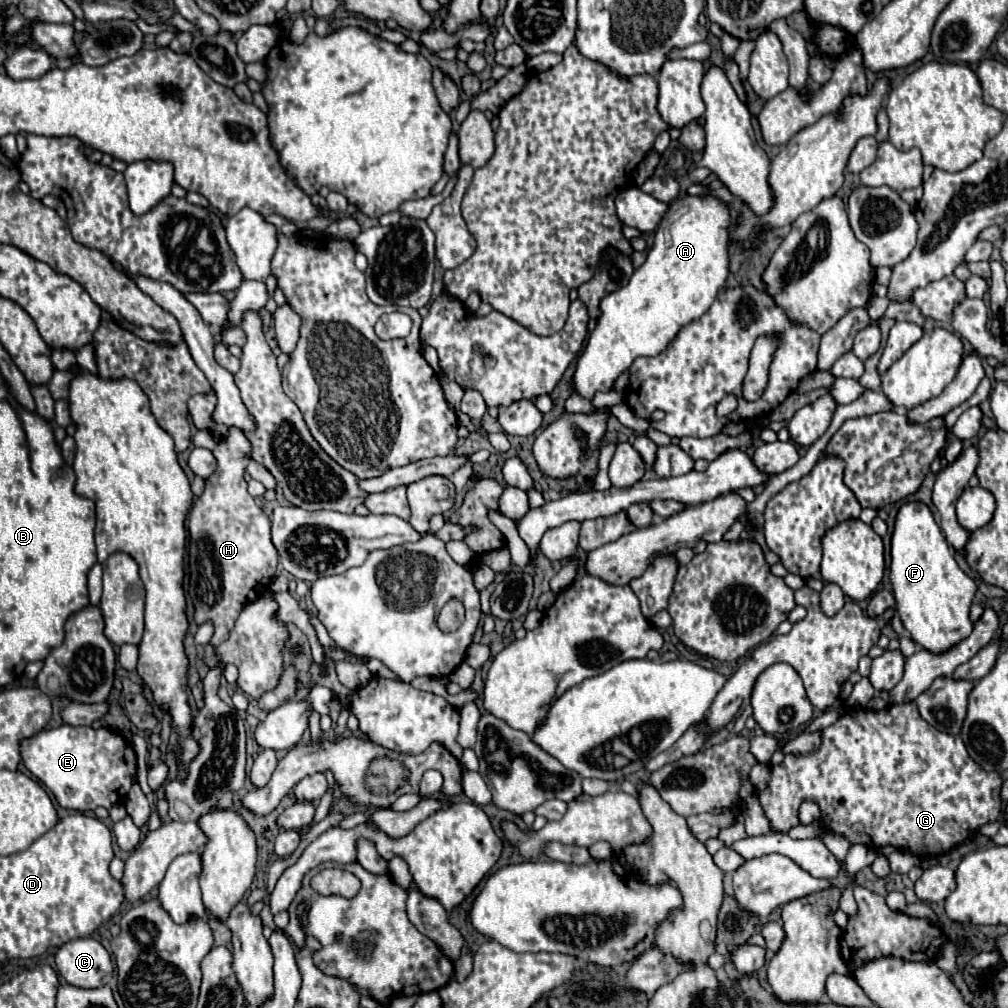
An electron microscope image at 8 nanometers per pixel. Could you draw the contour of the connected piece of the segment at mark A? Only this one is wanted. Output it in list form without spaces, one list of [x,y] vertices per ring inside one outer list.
[[[684,195],[670,203],[670,211],[658,225],[656,239],[648,251],[646,263],[634,271],[626,287],[608,293],[600,303],[602,313],[598,317],[598,325],[590,333],[590,339],[586,341],[574,373],[574,389],[582,397],[592,399],[596,391],[610,391],[618,375],[626,371],[636,357],[658,355],[676,337],[680,327],[698,319],[710,309],[730,273],[730,259],[728,259],[728,247],[732,241],[730,229],[732,229],[730,209],[724,201],[720,201],[714,195],[704,197]]]

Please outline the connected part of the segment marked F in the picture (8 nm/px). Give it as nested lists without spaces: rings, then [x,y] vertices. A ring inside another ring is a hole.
[[[906,503],[898,511],[890,555],[890,581],[896,597],[896,611],[912,641],[922,649],[940,655],[970,637],[974,629],[974,623],[970,621],[970,605],[978,591],[978,583],[958,567],[926,505]]]

